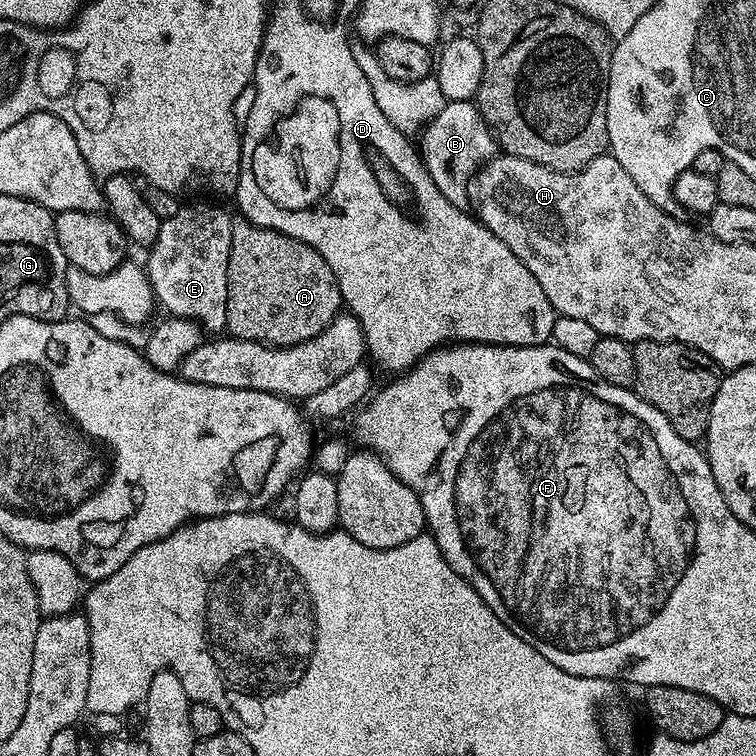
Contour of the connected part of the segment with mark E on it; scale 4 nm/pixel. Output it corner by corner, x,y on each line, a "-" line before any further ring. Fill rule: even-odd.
200,202
198,206
183,207
172,218
161,221
158,238
152,244
146,263
148,280
155,292
157,303
166,308
169,315
195,320
207,333
221,333
226,327
226,302
229,296
229,258
230,245
235,224
224,209

